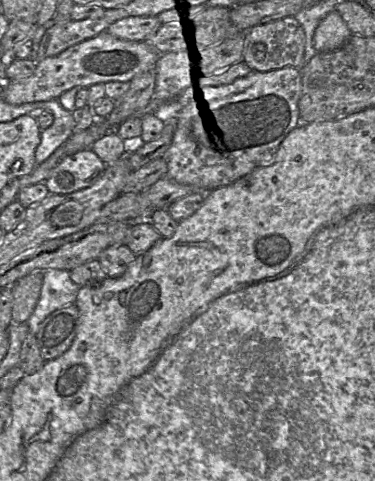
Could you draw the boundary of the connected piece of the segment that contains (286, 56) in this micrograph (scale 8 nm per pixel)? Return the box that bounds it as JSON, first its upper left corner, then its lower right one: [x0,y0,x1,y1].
[243,16,306,71]

